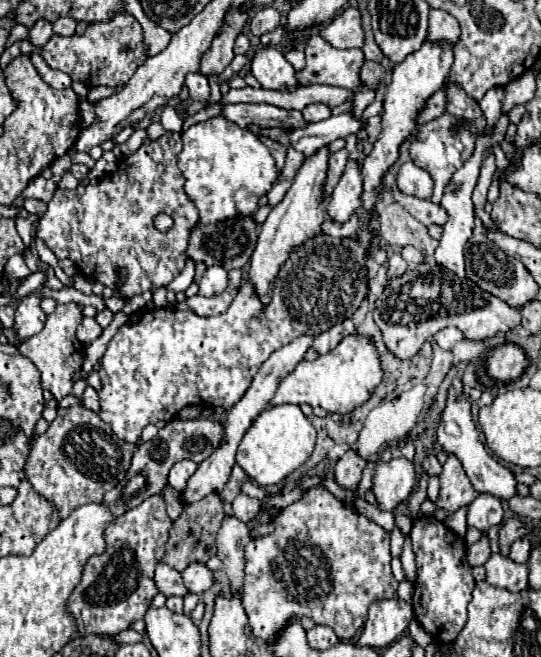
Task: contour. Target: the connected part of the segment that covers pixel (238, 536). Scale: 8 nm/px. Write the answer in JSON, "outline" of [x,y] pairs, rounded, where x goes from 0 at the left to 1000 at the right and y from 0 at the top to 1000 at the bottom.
{"outline":[[[418,787],[403,811],[403,848],[414,857],[414,869],[425,881],[429,903],[447,903],[451,890],[451,833],[466,823],[458,802],[436,787]]]}

